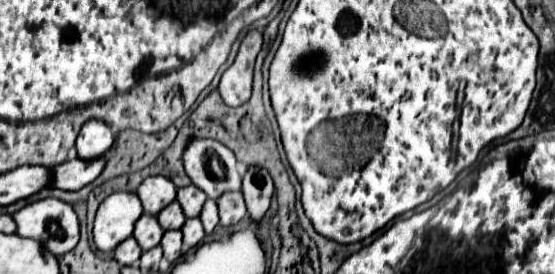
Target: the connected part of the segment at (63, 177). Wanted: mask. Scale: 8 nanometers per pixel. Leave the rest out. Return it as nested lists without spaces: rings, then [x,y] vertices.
[[[73,158],[63,162],[63,166],[53,168],[53,188],[61,190],[79,190],[93,182],[105,168],[105,158],[93,158],[93,160],[83,160],[83,158]]]

